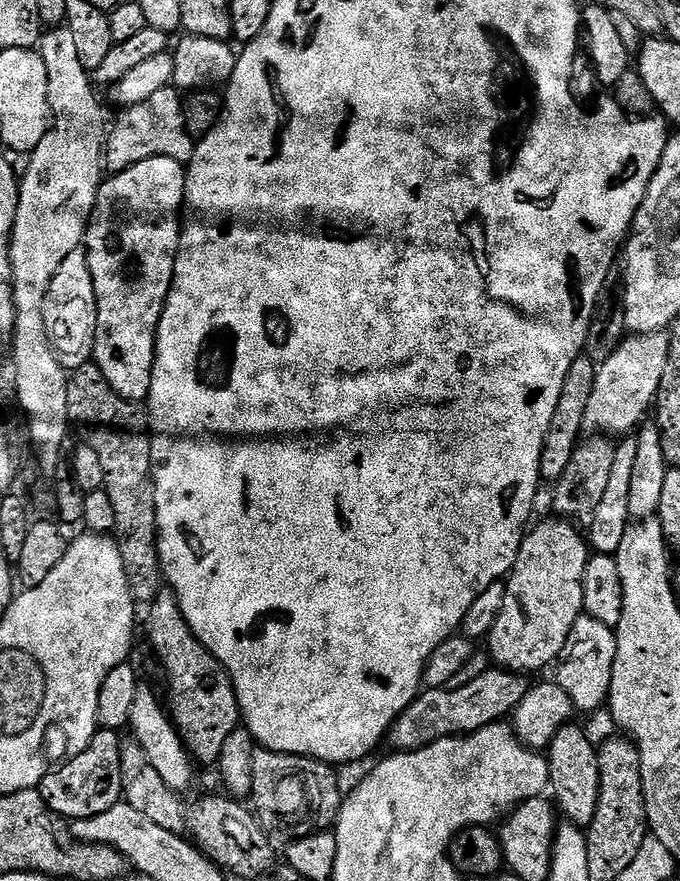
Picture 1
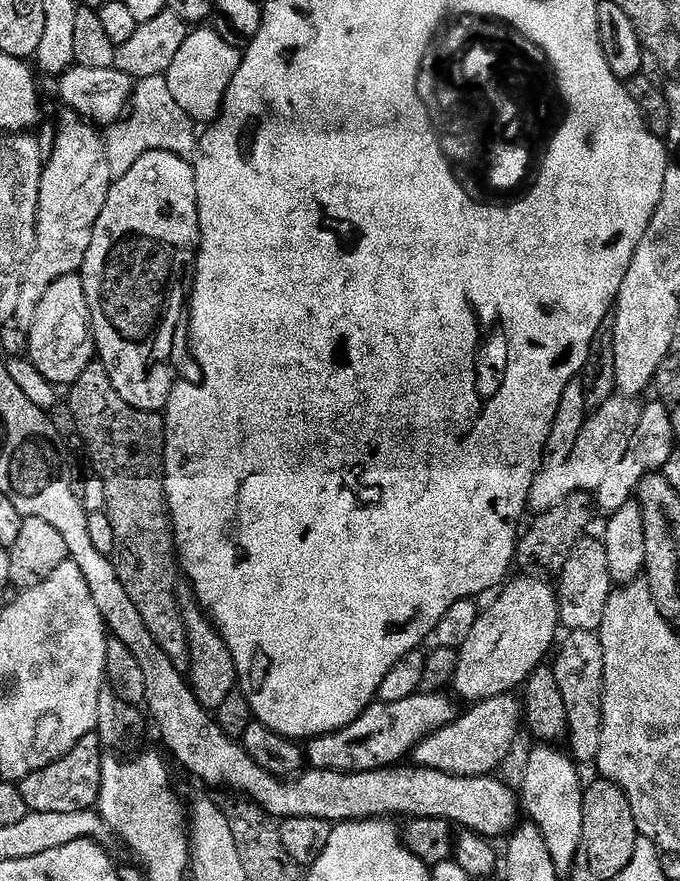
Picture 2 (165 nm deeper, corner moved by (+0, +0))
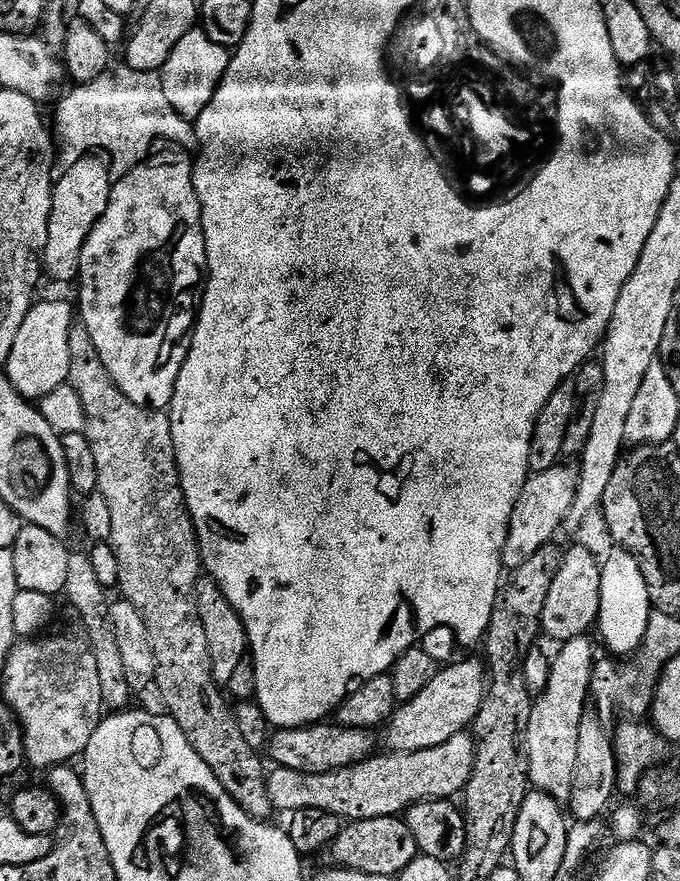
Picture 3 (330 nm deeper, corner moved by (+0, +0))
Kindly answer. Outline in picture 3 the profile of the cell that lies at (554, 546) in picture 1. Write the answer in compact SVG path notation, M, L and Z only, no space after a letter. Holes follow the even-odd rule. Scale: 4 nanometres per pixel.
M459 660L441 667L436 676L430 678L430 682L426 682L426 686L420 694L413 700L403 701L392 713L391 720L387 721L386 727L383 729L383 732L385 731L384 740L389 744L387 747L391 751L417 752L426 750L430 746L442 746L442 742L450 742L450 738L454 734L463 732L476 723L476 715L482 706L486 691L486 668L481 661L479 664L476 660Z

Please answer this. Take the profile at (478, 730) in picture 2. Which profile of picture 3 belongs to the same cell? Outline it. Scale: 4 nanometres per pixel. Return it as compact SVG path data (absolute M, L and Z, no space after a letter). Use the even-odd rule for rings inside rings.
M463 731L454 734L450 742L442 742L442 746L430 746L426 750L417 752L389 751L387 755L373 754L362 762L350 765L349 768L339 768L322 774L306 774L289 768L273 767L266 776L272 807L277 813L284 812L283 814L291 814L303 808L317 808L326 810L348 822L366 818L400 816L407 813L413 804L419 804L421 800L443 800L455 797L455 792L456 795L463 793L470 774L474 770L476 742L467 731Z

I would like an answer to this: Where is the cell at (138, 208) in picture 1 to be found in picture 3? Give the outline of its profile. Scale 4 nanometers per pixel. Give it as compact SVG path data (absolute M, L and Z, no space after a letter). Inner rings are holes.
M184 150L168 151L172 152L145 159L113 183L110 202L90 230L86 246L82 246L78 273L78 316L90 330L90 338L94 338L106 370L110 370L110 378L130 402L157 410L167 409L174 398L174 386L196 322L198 293L208 267L202 210L192 177L193 157Z

